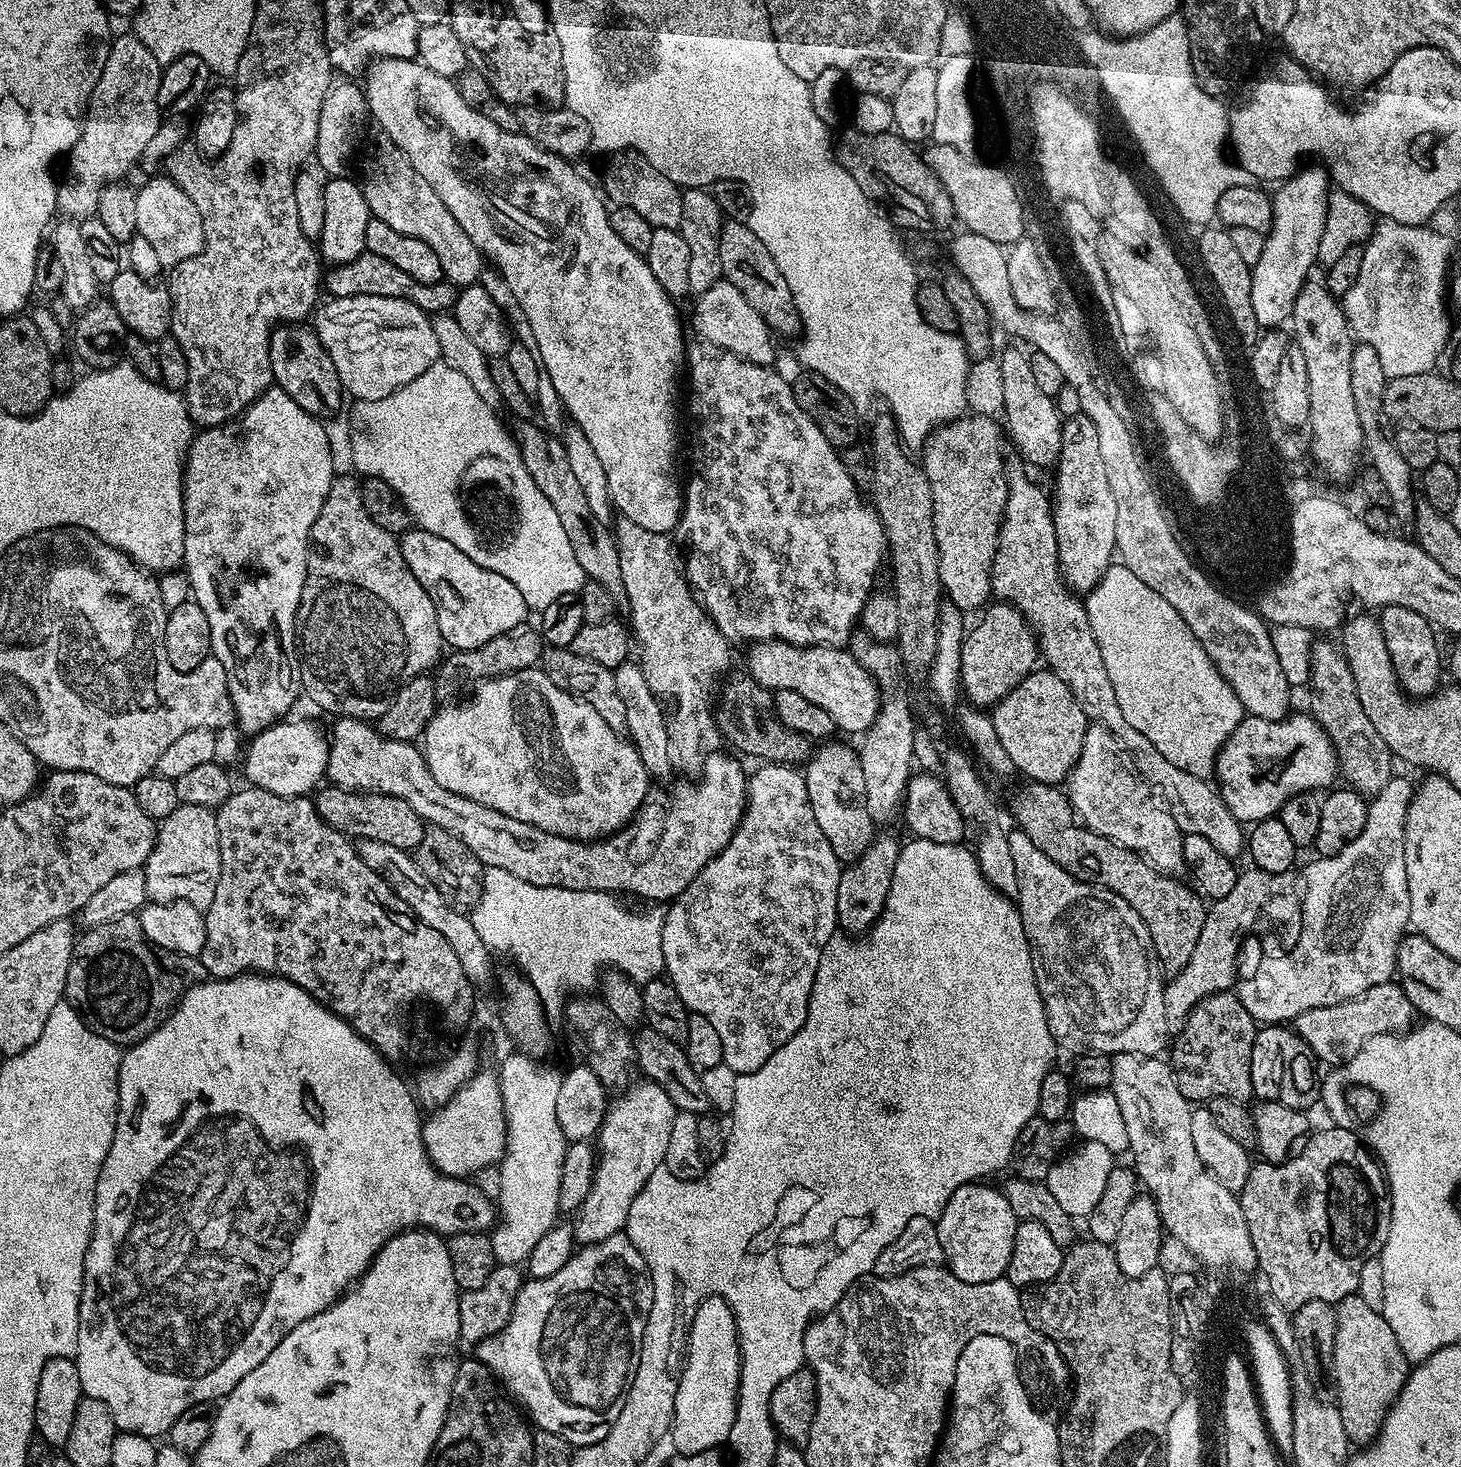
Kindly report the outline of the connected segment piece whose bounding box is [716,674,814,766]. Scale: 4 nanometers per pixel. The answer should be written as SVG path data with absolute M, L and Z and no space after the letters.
M747 674L731 676L727 677L723 685L722 699L716 712L716 725L720 728L721 737L727 743L729 740L737 748L737 753L745 752L746 755L758 760L756 762L803 765L814 751L813 741L782 726L782 722L776 716L774 696L769 688L762 686L754 677Z

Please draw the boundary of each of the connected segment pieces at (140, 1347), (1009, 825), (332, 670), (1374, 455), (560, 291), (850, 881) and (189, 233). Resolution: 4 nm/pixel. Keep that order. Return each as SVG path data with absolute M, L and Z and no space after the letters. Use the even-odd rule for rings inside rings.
M245 974L229 980L208 978L193 984L185 992L180 1003L172 1009L172 1013L165 1018L163 1024L159 1024L149 1036L131 1045L121 1055L114 1142L110 1142L106 1162L102 1162L102 1170L98 1174L92 1241L84 1259L84 1285L78 1310L78 1350L74 1354L78 1366L78 1378L82 1378L84 1395L98 1398L98 1402L106 1402L120 1432L133 1432L149 1438L163 1437L170 1430L170 1426L174 1426L174 1418L178 1418L178 1414L186 1414L190 1406L223 1400L230 1394L230 1390L234 1390L234 1386L238 1386L238 1382L242 1382L242 1378L246 1378L246 1374L250 1374L250 1370L254 1370L254 1366L262 1366L262 1362L270 1358L270 1350L274 1350L278 1342L282 1342L282 1338L286 1338L286 1334L294 1330L294 1326L306 1322L306 1318L314 1318L314 1314L326 1310L335 1300L340 1299L363 1276L365 1270L372 1264L372 1259L380 1253L380 1249L392 1236L409 1230L427 1230L447 1238L463 1232L488 1232L497 1223L497 1205L493 1201L492 1204L488 1201L488 1196L482 1189L475 1188L467 1179L442 1174L430 1162L422 1142L422 1115L420 1116L418 1101L409 1081L407 1084L392 1068L395 1067L384 1059L382 1053L369 1040L359 1036L343 1018L323 1008L314 997L306 994L306 990L302 990L302 986L284 980L280 976L263 974Z
M944 746L941 749L942 778L964 820L971 825L973 823L981 835L974 851L982 874L1002 895L1014 898L1018 894L1018 874L1014 870L1014 858L1010 853L1009 834L1014 830L1015 820L1007 807L1002 808L994 803L970 760L971 755L965 752L956 746Z
M343 474L333 476L330 494L326 494L326 502L322 502L322 510L318 510L318 518L314 518L308 546L306 582L300 595L300 605L296 611L298 675L303 695L309 696L322 711L340 712L336 714L341 717L353 716L355 720L376 722L379 721L382 714L386 714L386 709L390 706L390 702L394 702L394 698L403 684L410 682L415 676L425 675L429 670L437 667L446 645L438 630L438 614L430 594L426 594L422 582L418 582L418 578L414 578L410 566L406 566L406 558L402 558L399 539L393 533L382 530L382 526L378 526L378 522L374 522L374 518L370 518L370 514L366 514L366 506L362 502L360 493L361 481L355 475L352 476L343 476Z
M1357 343L1350 358L1350 387L1354 393L1354 410L1358 410L1358 422L1364 431L1363 451L1368 452L1367 463L1378 470L1386 490L1390 490L1390 512L1397 521L1415 521L1417 493L1414 491L1414 471L1406 464L1402 454L1396 449L1393 437L1384 433L1380 420L1385 419L1384 391L1390 377L1382 370L1382 362L1378 362L1378 354L1369 344ZM1413 477L1413 480L1412 480ZM1412 488L1413 492L1412 493Z
M377 58L367 65L363 80L362 89L371 112L371 119L375 123L376 120L380 123L381 130L388 135L385 137L397 148L401 148L406 158L410 158L414 170L418 170L418 174L422 174L422 178L426 178L426 182L434 186L434 194L438 194L438 198L446 202L446 210L450 210L450 214L458 218L458 226L462 226L462 230L470 234L470 242L474 242L474 246L478 246L478 250L491 263L493 260L497 270L504 275L504 280L508 283L508 288L512 291L512 296L516 299L516 304L520 307L529 330L532 331L530 340L542 365L543 375L547 379L548 376L552 379L552 388L556 391L557 398L564 403L565 410L572 415L571 423L580 428L582 434L586 434L590 446L594 446L594 454L598 454L602 462L602 470L606 470L606 482L615 511L620 516L630 518L630 522L642 526L642 530L665 534L675 533L680 522L680 512L684 508L682 476L680 480L679 474L676 473L676 447L680 444L680 424L676 421L676 383L679 382L680 376L682 380L682 369L686 364L684 328L680 325L680 316L676 313L675 306L672 305L675 304L673 297L668 296L666 290L662 290L658 278L650 274L647 259L641 253L630 250L630 246L626 246L626 242L622 242L622 238L614 234L608 217L610 208L605 197L601 195L598 188L596 193L595 186L582 173L576 172L575 163L563 160L553 152L545 152L529 136L507 132L494 126L490 118L474 110L474 106L470 106L470 102L466 102L466 98L458 94L453 81L442 78L442 74L434 74L434 70L420 63L419 59L381 60Z
M877 835L859 860L849 863L841 871L838 882L838 906L836 907L837 925L848 934L864 934L872 927L886 906L890 894L894 868L898 862L901 841L892 836Z
M161 174L157 180L148 180L144 185L139 185L135 191L138 208L137 233L152 243L153 249L158 254L161 269L171 270L178 262L186 262L186 258L194 258L194 254L198 254L204 245L204 227L202 214L198 214L198 206L190 200L190 194L179 188L164 174Z

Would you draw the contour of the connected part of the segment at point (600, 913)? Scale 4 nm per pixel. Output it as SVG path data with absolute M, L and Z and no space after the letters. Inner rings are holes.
M485 868L482 878L482 894L470 910L474 928L482 942L493 953L501 952L517 964L525 980L534 986L538 998L549 1013L561 1011L570 994L588 994L597 987L602 970L623 972L637 982L655 980L664 972L662 954L662 926L664 912L659 907L648 906L645 912L635 912L623 904L623 899L610 892L594 890L566 890L530 886L522 878L514 878L507 870Z

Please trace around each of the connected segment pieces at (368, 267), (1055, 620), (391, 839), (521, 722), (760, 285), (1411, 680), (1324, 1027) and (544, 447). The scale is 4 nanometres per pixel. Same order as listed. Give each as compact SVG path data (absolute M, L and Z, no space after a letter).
M364 251L361 256L345 264L335 265L326 276L326 292L329 297L337 296L381 296L382 298L402 298L414 302L429 314L444 314L455 309L456 299L460 297L460 288L446 279L438 282L414 282L410 274L398 270L386 258L378 258L378 254Z
M1009 463L1006 471L1008 497L992 563L992 596L997 601L1012 604L1022 613L1036 633L1038 652L1043 663L1045 660L1048 663L1045 665L1054 674L1058 674L1066 686L1070 686L1070 692L1074 698L1078 698L1078 706L1082 706L1088 721L1106 726L1106 730L1113 732L1124 743L1124 749L1134 758L1142 778L1160 797L1174 822L1178 822L1181 832L1185 836L1199 834L1218 850L1222 850L1222 854L1239 857L1239 852L1241 855L1246 848L1246 832L1234 814L1230 814L1219 791L1205 777L1178 770L1178 766L1165 758L1155 748L1154 742L1146 738L1146 734L1138 734L1138 730L1126 722L1118 706L1118 697L1114 695L1114 686L1110 683L1110 674L1106 674L1102 650L1098 650L1094 630L1090 630L1090 618L1084 608L1084 600L1060 578L1058 538L1054 530L1049 493L1047 496L1028 477L1029 469L1023 463Z
M321 787L315 793L314 803L320 817L342 835L356 840L387 842L405 850L415 850L422 842L425 822L421 816L414 814L414 810L410 810L410 806L406 806L406 802L402 802L402 798L381 792L348 792L344 788L327 787Z
M539 667L524 668L521 672L512 672L508 676L495 676L492 680L481 680L471 692L472 697L465 704L445 703L448 705L445 708L443 705L432 717L422 737L426 766L430 774L434 774L434 778L442 786L446 786L446 790L454 790L454 794L462 794L474 802L482 802L482 806L490 806L490 810L502 810L502 814L510 814L510 818L518 818L518 822L530 822L538 826L538 830L546 830L550 834L558 834L571 840L598 840L613 836L640 811L650 791L650 777L631 740L610 730L610 726L606 726L606 718L601 718L594 706L578 699L571 692L554 686L554 682L550 682L550 678L546 678L546 674Z
M741 220L725 221L719 236L719 262L723 279L738 287L746 302L762 314L763 320L777 335L797 335L802 328L800 315L794 306L793 294L782 270L770 255L770 250L758 239L758 234L750 230L748 224Z
M1393 604L1387 605L1379 613L1378 619L1382 626L1382 634L1386 638L1386 650L1390 650L1390 662L1394 666L1396 677L1404 687L1404 691L1413 698L1432 695L1442 684L1440 681L1442 656L1440 660L1440 648L1436 645L1437 633L1433 625L1429 624L1426 618L1422 618L1422 614L1406 606Z
M1389 982L1375 984L1370 990L1362 990L1354 998L1346 1002L1338 1002L1334 1006L1318 1006L1318 1010L1306 1010L1306 1014L1298 1014L1294 1021L1294 1031L1297 1036L1310 1046L1310 1050L1316 1056L1321 1065L1343 1065L1368 1040L1376 1036L1390 1036L1404 1034L1409 1031L1412 1019L1417 1019L1416 1007L1406 998L1399 983Z
M521 420L515 426L517 428L514 428L514 439L516 447L520 450L522 462L530 474L530 478L534 478L538 490L542 490L542 494L546 494L550 506L554 506L554 510L558 510L558 518L562 518L562 530L566 530L566 538L570 538L570 546L574 550L574 558L578 558L578 566L582 566L588 580L606 586L606 590L610 590L610 594L617 602L623 601L626 593L622 582L620 545L616 542L613 529L607 524L598 522L598 518L594 518L594 514L590 511L590 506L586 502L586 494L582 494L582 486L576 481L570 462L566 458L563 439L559 435L551 436L550 433L543 432L532 420Z

